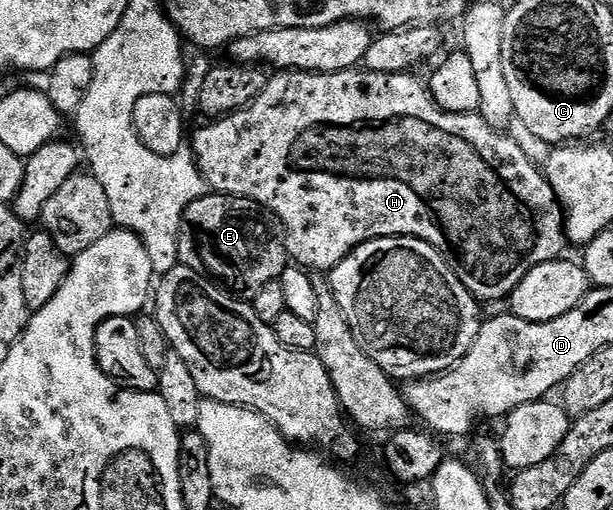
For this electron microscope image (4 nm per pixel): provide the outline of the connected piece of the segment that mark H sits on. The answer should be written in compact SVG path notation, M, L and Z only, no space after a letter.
M355 67L345 69L339 73L301 73L295 69L289 71L278 71L267 80L264 91L260 91L260 95L251 105L247 105L244 109L238 109L234 113L227 113L217 119L211 120L209 123L202 123L198 130L193 130L192 141L194 137L194 145L192 144L192 152L194 160L198 163L198 169L202 172L202 178L206 180L207 186L215 193L224 193L227 197L243 197L249 201L254 201L257 205L261 205L270 210L279 221L282 222L283 229L286 230L286 252L289 260L293 264L307 271L329 271L335 269L346 256L356 247L360 247L364 243L368 243L372 239L380 239L381 237L415 237L424 243L428 243L432 247L436 247L436 251L449 263L451 271L460 279L460 283L469 291L472 296L479 302L485 303L490 301L500 301L509 298L510 292L520 283L520 279L524 279L524 275L528 275L528 271L532 271L532 267L536 267L545 261L553 261L561 258L562 245L564 246L564 214L562 206L559 205L552 187L546 182L545 172L535 162L530 161L526 157L524 151L514 142L510 135L499 131L495 126L488 124L484 118L477 112L473 113L449 113L443 109L439 109L430 99L429 88L425 84L422 85L416 78L410 77L409 72L405 73L377 73L376 71L367 71L365 67Z

